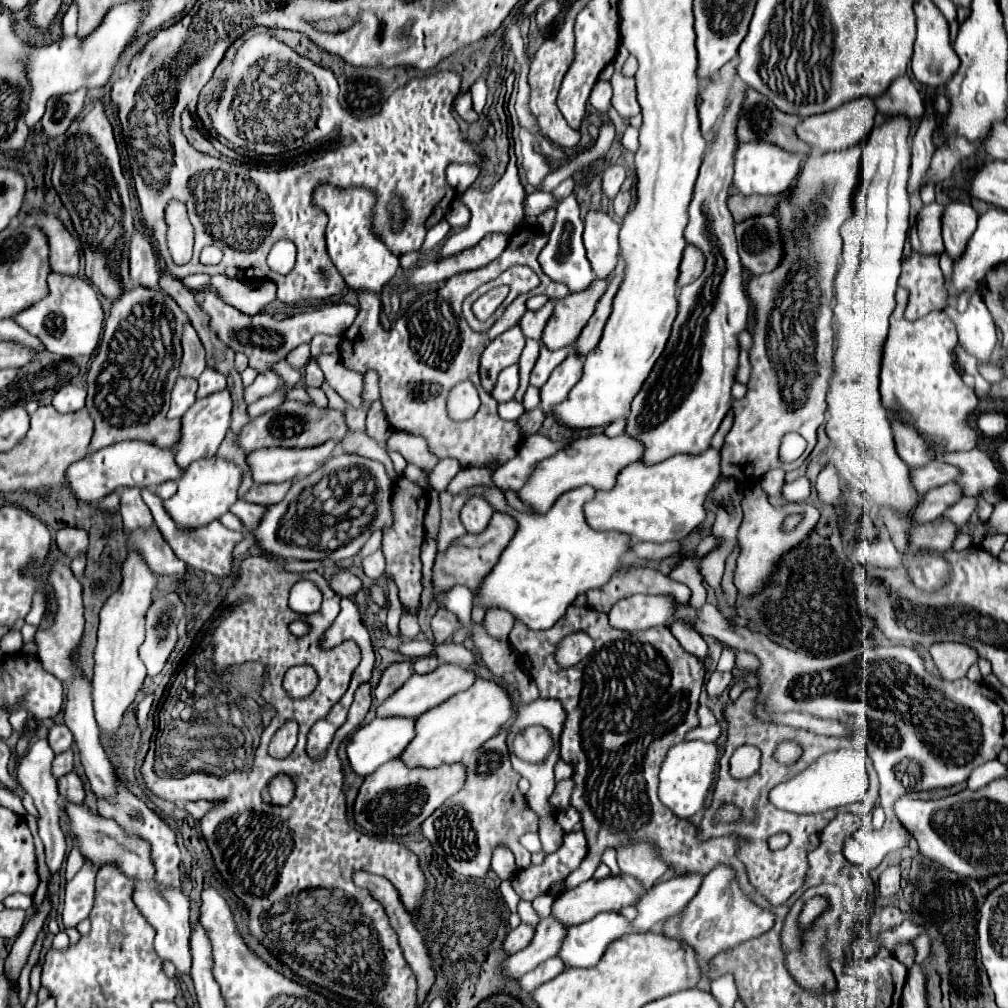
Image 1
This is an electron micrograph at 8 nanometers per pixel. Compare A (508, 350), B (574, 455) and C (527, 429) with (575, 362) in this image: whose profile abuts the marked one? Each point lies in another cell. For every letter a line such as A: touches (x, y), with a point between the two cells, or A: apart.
A: apart
B: apart
C: touches (543, 411)

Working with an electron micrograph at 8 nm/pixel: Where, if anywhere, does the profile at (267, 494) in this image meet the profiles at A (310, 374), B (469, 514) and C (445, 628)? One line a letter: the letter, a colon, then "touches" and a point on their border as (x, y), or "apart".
A: apart
B: apart
C: apart

